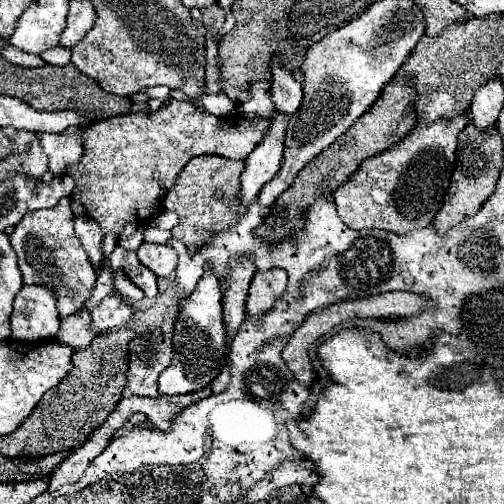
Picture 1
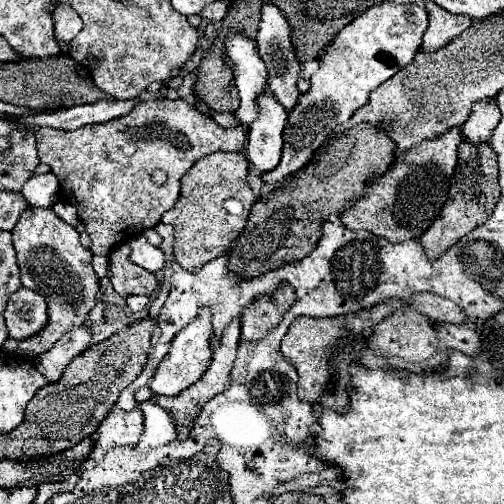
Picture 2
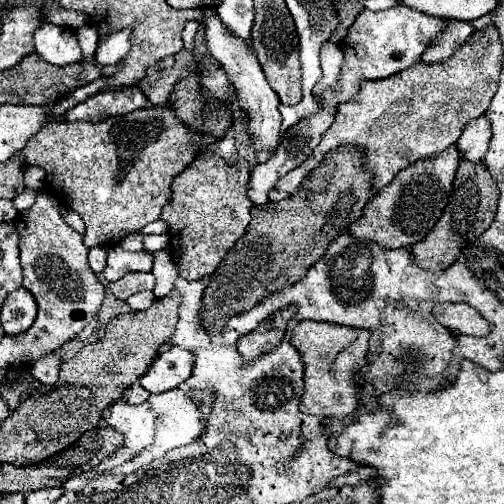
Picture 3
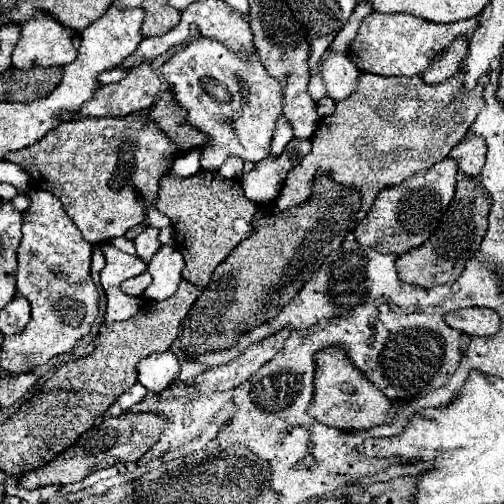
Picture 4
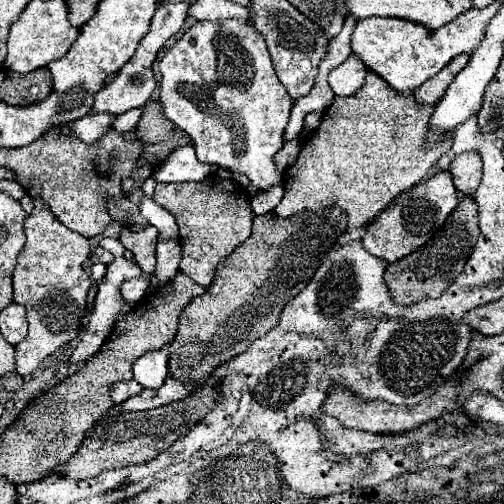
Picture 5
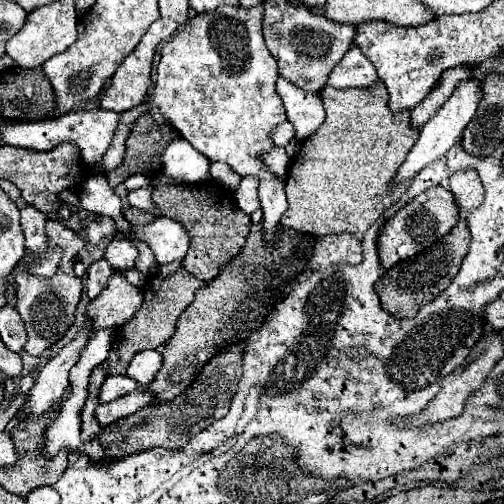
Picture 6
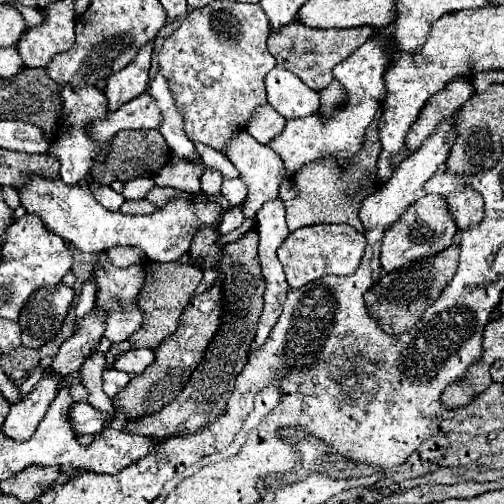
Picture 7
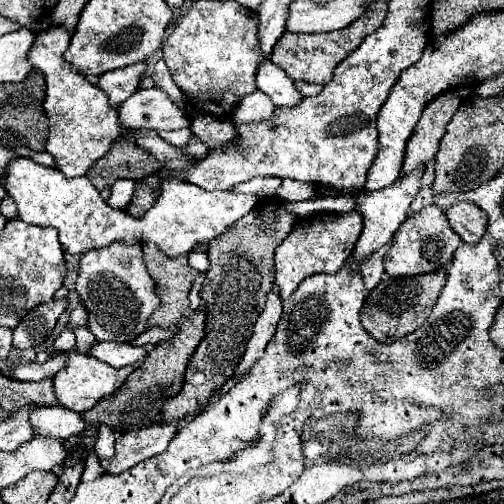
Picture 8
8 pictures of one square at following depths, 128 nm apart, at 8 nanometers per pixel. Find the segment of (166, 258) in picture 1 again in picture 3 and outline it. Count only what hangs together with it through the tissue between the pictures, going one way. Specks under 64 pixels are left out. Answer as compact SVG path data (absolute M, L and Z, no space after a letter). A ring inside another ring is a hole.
M110 248L107 264L104 268L106 280L118 280L126 272L150 272L152 270L152 254L146 250L126 252L122 248Z

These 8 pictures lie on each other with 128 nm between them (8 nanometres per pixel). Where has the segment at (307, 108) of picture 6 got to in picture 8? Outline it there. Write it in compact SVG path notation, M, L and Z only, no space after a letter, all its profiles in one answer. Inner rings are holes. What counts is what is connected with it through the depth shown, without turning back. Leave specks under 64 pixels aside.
M264 60L264 64L260 66L256 74L256 86L264 94L268 94L274 106L278 108L292 108L300 104L300 100L304 98L300 96L294 80L282 68L272 64L270 60Z

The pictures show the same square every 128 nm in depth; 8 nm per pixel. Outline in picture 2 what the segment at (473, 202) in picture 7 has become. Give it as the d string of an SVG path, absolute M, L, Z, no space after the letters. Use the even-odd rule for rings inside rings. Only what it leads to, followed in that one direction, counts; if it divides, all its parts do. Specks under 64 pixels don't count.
M496 98L492 100L478 100L472 108L470 118L462 126L462 134L472 142L472 144L482 144L488 142L492 136L492 130L500 122L500 108L496 104Z

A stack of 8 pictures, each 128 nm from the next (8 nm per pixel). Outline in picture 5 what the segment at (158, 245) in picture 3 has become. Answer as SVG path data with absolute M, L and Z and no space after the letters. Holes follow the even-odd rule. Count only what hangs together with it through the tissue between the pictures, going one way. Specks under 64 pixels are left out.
M150 224L140 232L122 228L122 234L120 234L120 242L124 244L124 248L132 250L136 264L148 274L154 272L154 264L156 264L156 258L154 258L156 240L158 240L158 230Z

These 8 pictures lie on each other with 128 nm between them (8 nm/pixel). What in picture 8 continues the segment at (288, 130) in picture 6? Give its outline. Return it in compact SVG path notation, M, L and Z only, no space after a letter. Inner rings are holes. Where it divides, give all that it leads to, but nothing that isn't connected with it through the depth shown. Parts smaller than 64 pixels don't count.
M260 90L248 94L242 104L236 106L236 110L230 114L230 118L236 124L250 124L250 122L270 122L274 118L274 110L276 106L272 104L272 100L268 100L266 94L262 94Z

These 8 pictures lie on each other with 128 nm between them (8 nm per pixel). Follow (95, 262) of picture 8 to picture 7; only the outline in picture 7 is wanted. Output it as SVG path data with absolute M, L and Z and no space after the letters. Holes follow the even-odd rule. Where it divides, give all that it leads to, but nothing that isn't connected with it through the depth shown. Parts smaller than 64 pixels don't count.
M100 254L100 260L98 260L98 266L94 272L96 272L96 282L100 286L98 290L98 300L96 300L96 306L98 308L104 308L108 312L108 318L106 318L106 332L104 336L112 342L124 342L128 340L130 334L134 334L140 324L142 324L142 314L136 306L136 296L144 284L144 270L142 266L130 266L130 268L114 268L108 260L106 260L106 254Z

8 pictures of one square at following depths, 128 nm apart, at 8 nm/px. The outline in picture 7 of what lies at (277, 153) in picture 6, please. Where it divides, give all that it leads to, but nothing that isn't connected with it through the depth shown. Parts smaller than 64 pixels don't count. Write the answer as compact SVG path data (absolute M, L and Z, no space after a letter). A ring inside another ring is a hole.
M242 132L238 138L234 138L230 142L230 146L226 148L226 156L240 170L240 180L248 188L248 196L242 206L242 212L246 218L254 218L266 200L278 196L280 184L288 178L288 174L284 172L284 160L280 160L280 156L276 156L276 152L272 152L272 148L256 142L248 132Z

